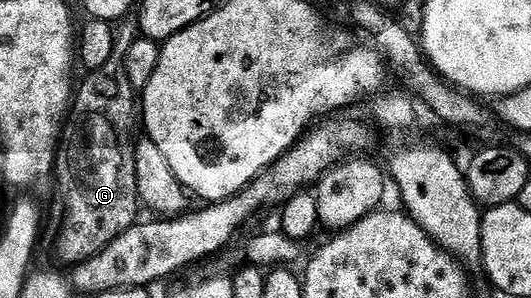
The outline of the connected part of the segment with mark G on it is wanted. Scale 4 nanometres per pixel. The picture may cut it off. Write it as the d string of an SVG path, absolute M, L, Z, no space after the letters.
M125 20L116 27L113 36L113 51L111 52L111 60L107 60L107 64L103 64L103 68L92 71L88 75L89 79L85 83L78 85L75 90L75 97L71 102L71 118L73 114L73 127L68 127L67 132L62 133L55 155L55 179L61 185L61 198L65 201L65 219L61 222L61 250L65 253L65 258L72 264L80 264L94 258L99 252L103 252L103 248L107 248L107 244L114 242L119 236L123 236L123 232L127 232L132 226L138 225L137 210L142 209L141 197L139 196L139 188L137 187L137 177L135 176L135 137L133 133L139 130L139 94L133 89L131 80L127 80L127 68L125 67L125 57L127 51L131 49L131 44L139 36L139 26L136 21L129 22Z

